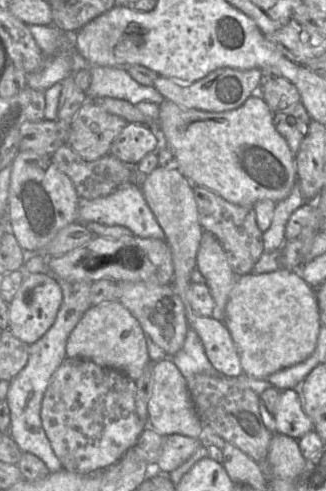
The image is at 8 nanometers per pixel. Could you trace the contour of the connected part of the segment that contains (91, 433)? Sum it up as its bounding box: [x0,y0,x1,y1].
[41,357,148,475]

